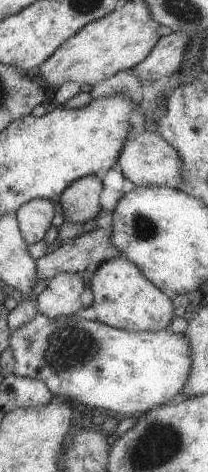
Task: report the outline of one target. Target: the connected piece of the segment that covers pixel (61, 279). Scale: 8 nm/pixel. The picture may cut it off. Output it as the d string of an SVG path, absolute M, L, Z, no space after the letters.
M60 272L52 276L44 290L36 296L37 312L52 319L75 315L82 307L79 299L82 290L81 273Z

